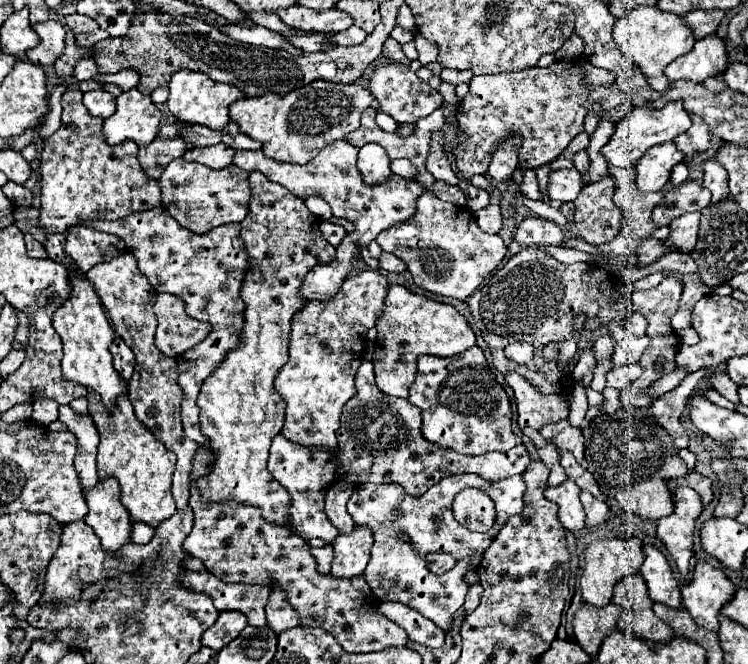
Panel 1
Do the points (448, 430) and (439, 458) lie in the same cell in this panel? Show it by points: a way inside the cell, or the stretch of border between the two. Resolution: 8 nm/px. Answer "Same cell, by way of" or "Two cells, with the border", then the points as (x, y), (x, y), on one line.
Two cells, with the border (408, 398), (410, 403), (420, 408), (422, 416), (421, 432), (424, 439), (440, 447), (453, 449), (467, 456), (499, 452)

